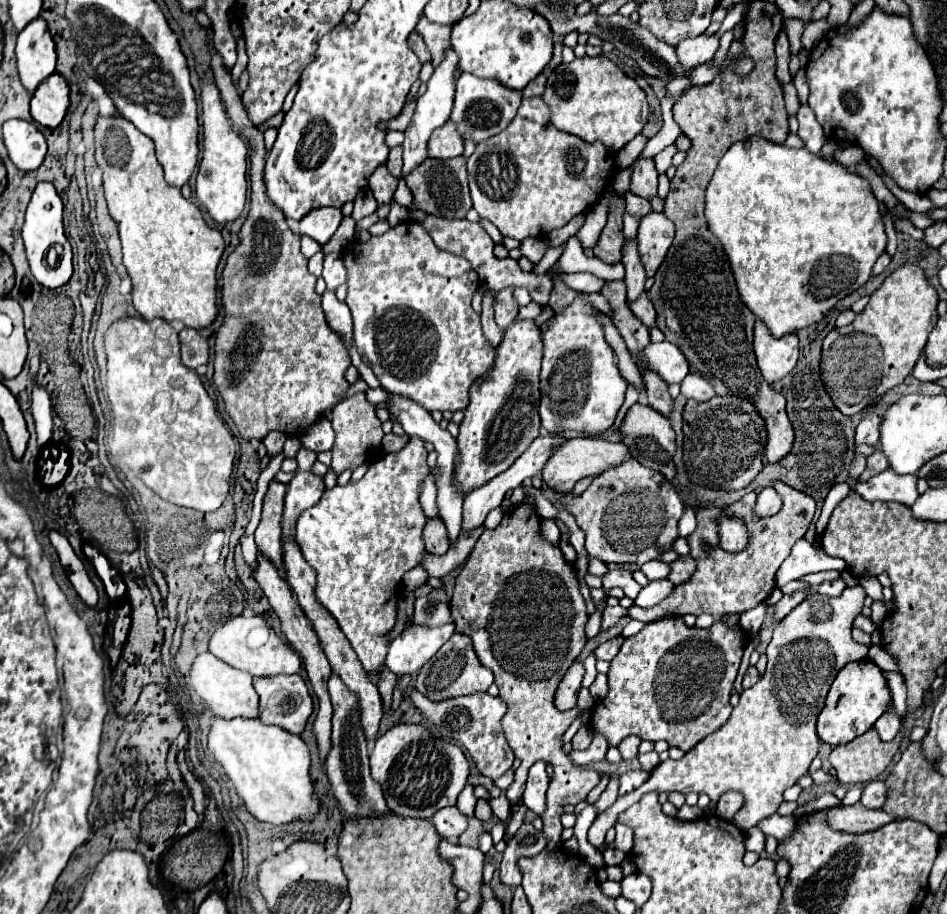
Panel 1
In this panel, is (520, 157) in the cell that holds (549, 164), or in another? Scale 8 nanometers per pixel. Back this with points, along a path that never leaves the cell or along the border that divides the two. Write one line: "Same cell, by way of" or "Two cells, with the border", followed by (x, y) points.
Same cell, by way of (534, 166)

